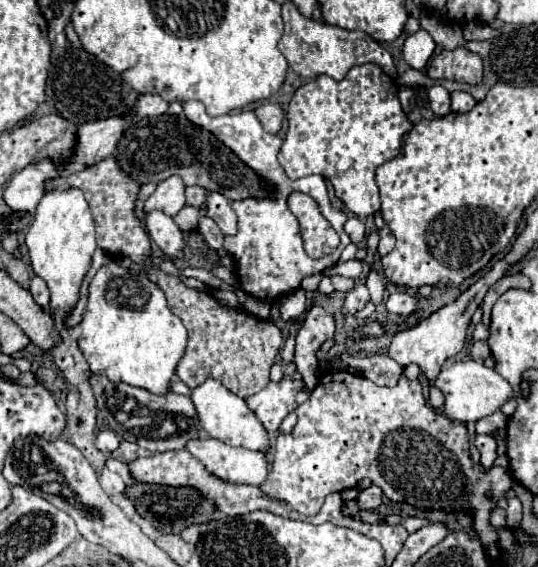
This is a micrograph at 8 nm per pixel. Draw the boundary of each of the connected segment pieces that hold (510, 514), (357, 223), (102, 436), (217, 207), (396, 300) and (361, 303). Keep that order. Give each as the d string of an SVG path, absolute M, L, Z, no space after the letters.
M517 497L507 501L507 527L517 529L521 523L521 503Z
M351 217L351 219L345 223L345 231L349 233L349 237L351 237L351 241L353 241L355 245L359 245L359 243L365 239L365 235L367 235L365 223L363 223L361 219L357 219L357 217Z
M103 431L97 435L97 449L103 451L103 453L113 453L117 447L119 447L121 439L113 433L113 431Z
M209 193L207 195L207 213L205 215L211 217L219 225L223 235L237 233L237 215L231 209L229 201L221 193Z
M393 291L389 301L387 301L387 311L393 315L411 315L417 309L417 297L409 295L407 291Z
M359 283L359 285L355 285L355 287L347 293L347 297L345 297L345 301L343 301L343 307L341 307L341 313L343 313L343 315L355 315L355 313L361 311L367 303L369 303L367 285L365 285L365 283Z

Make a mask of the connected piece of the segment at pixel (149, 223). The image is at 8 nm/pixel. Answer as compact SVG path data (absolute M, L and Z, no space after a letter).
M149 211L145 215L145 229L149 233L149 239L165 255L173 255L173 257L183 255L183 247L185 247L183 233L181 229L177 229L177 225L169 215L165 215L163 211Z

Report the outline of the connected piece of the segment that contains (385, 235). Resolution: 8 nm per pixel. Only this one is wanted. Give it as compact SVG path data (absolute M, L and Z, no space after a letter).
M387 225L383 229L379 229L379 255L387 255L391 249L395 247L395 237L391 233L391 229L387 229Z

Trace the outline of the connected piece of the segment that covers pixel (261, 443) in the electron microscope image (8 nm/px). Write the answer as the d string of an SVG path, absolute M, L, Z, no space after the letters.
M207 379L203 385L191 389L191 401L197 409L199 425L209 437L215 437L233 447L245 447L245 449L255 449L255 451L269 449L267 431L261 425L261 421L255 417L255 413L247 407L245 399L241 399L235 393L231 393L229 389L225 389L219 381Z

